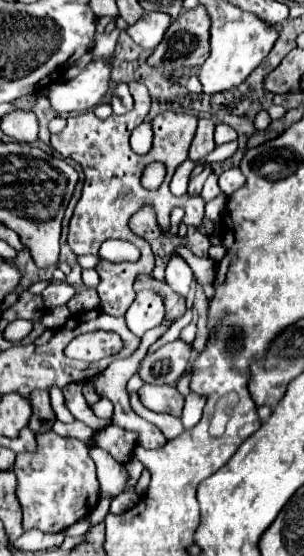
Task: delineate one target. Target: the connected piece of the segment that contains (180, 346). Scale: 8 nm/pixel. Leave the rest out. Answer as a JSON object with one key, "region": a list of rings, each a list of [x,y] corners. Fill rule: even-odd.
{"region":[[[180,339],[162,345],[154,353],[148,353],[140,363],[140,379],[150,385],[174,385],[188,367],[190,351],[192,347]]]}

